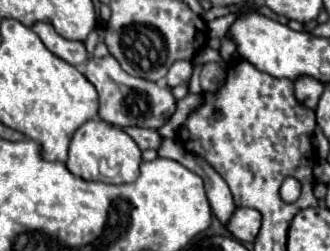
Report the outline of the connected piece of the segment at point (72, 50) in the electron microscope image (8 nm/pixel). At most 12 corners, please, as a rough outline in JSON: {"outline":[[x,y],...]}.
{"outline":[[36,22],[32,30],[52,54],[68,64],[86,62],[82,42],[64,40],[52,24]]}

